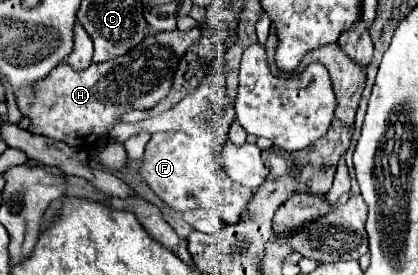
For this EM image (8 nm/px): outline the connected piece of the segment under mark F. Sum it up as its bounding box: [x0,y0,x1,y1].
[139,130,229,234]

